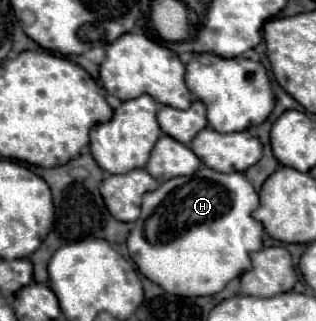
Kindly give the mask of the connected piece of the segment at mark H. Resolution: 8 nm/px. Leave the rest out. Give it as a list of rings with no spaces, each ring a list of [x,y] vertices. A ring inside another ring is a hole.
[[[203,165],[195,175],[175,177],[171,181],[165,181],[155,193],[145,195],[143,213],[135,221],[127,239],[129,255],[147,279],[161,285],[171,295],[181,295],[181,297],[215,295],[231,279],[249,271],[251,269],[249,253],[259,251],[263,247],[263,241],[261,241],[263,225],[251,217],[251,213],[257,207],[259,207],[259,195],[243,173],[237,173],[237,171],[219,173]],[[157,211],[163,211],[159,219],[161,223],[159,231],[145,231],[147,219],[151,219]]]

